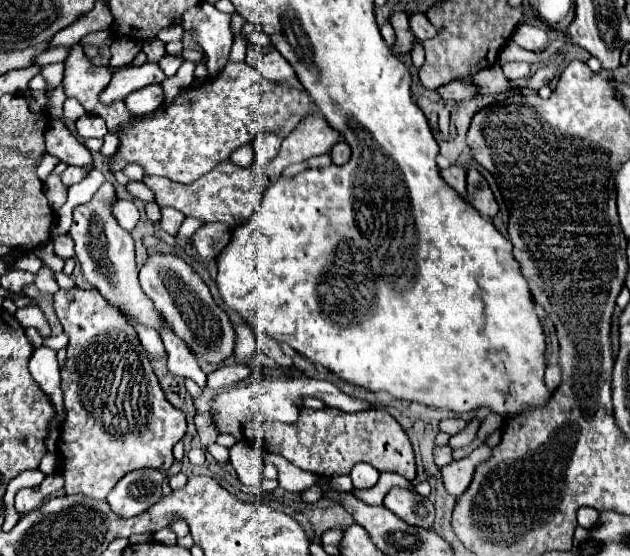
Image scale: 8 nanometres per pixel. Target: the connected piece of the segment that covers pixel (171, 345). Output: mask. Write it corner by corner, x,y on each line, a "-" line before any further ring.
162,323
158,327
158,333
160,333
164,347
166,347
166,353
168,353
168,369
174,375
188,377
188,379
196,381
196,385
204,387
206,385
206,373
200,369
200,365
192,357
190,349
172,333
172,329
166,323

